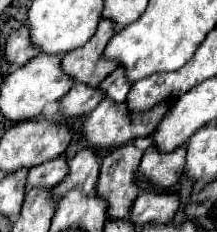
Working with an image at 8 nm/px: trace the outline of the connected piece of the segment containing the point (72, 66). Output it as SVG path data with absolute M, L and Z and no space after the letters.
M103 19L95 35L81 49L63 55L61 67L65 75L69 75L75 83L97 87L111 71L117 69L115 61L103 59L103 49L111 37L113 37L113 21Z

